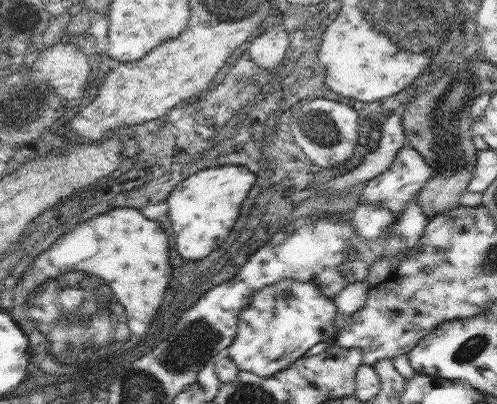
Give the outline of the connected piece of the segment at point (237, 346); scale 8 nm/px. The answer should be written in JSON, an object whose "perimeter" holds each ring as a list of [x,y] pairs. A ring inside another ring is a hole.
{"perimeter":[[[285,279],[263,286],[251,298],[238,318],[238,329],[226,355],[240,372],[251,372],[271,378],[301,358],[319,342],[325,342],[338,331],[335,326],[336,304],[312,282]]]}

